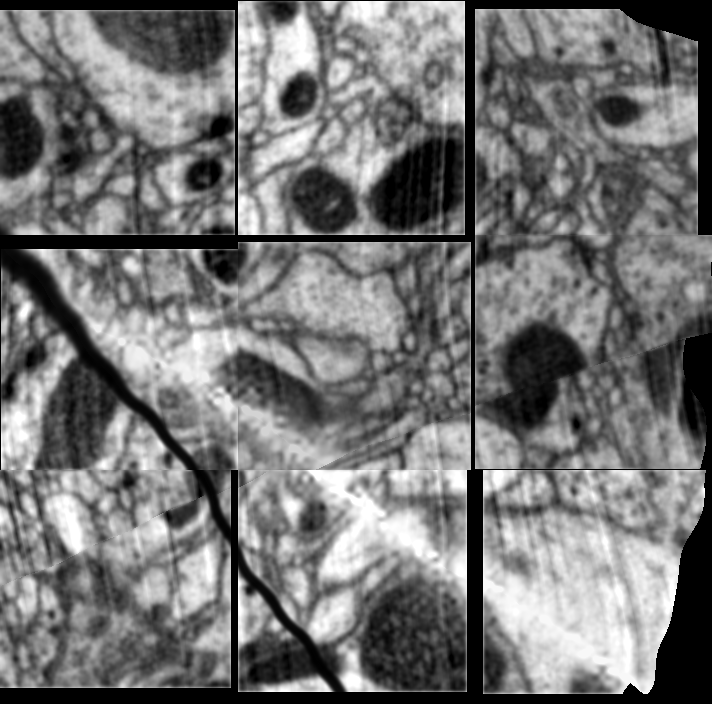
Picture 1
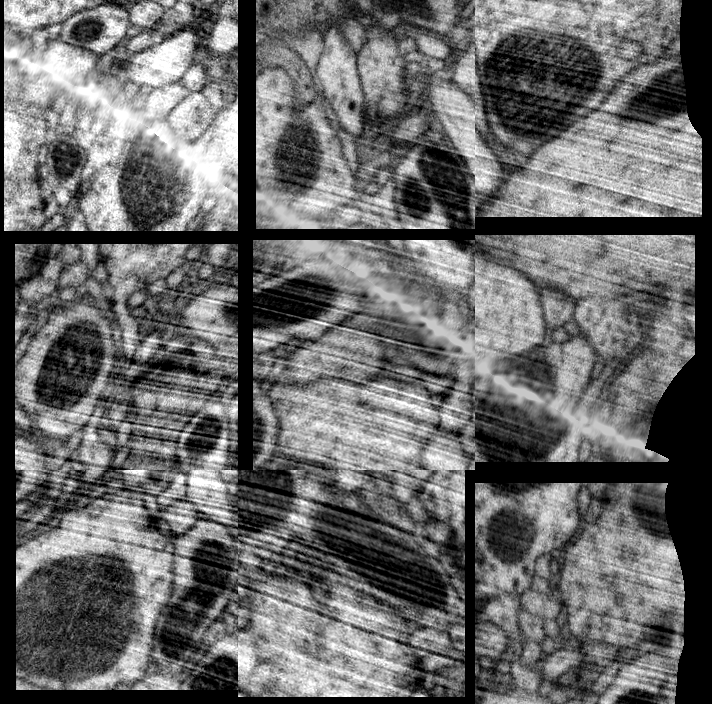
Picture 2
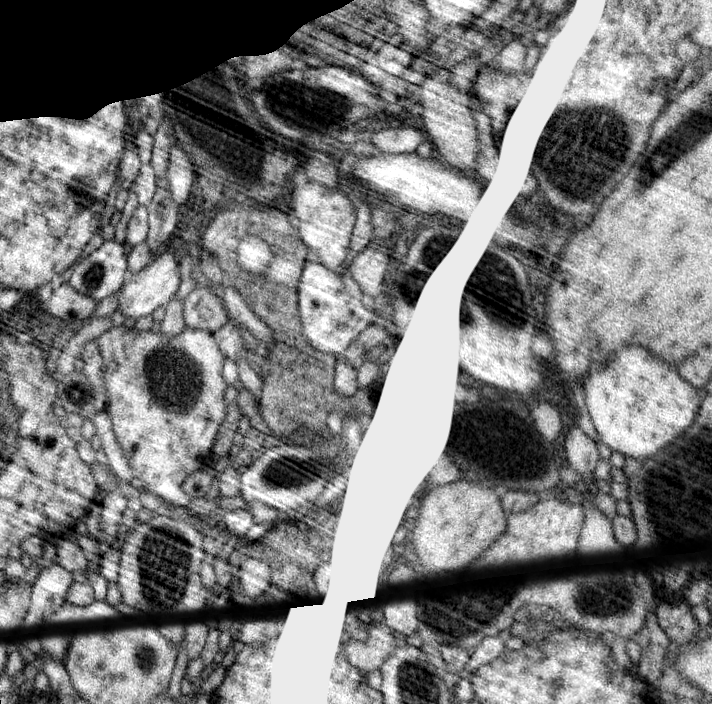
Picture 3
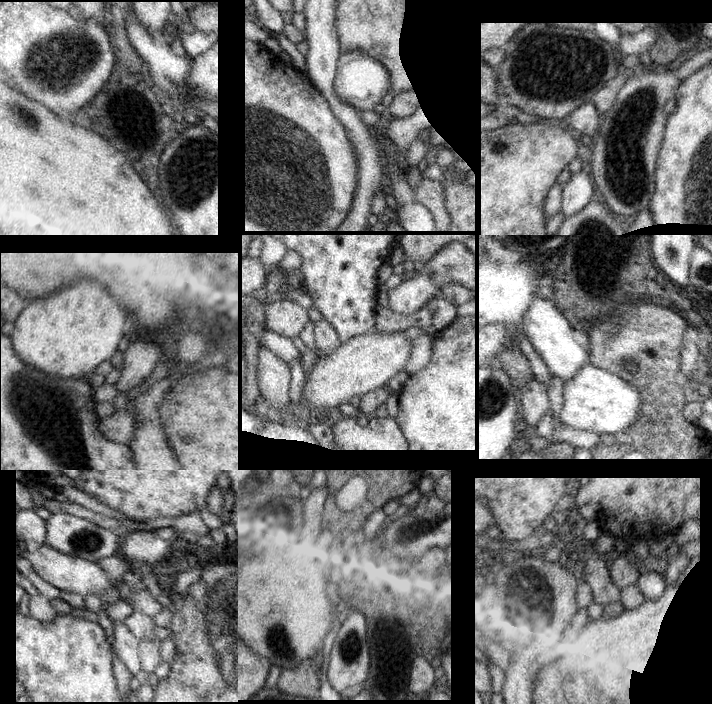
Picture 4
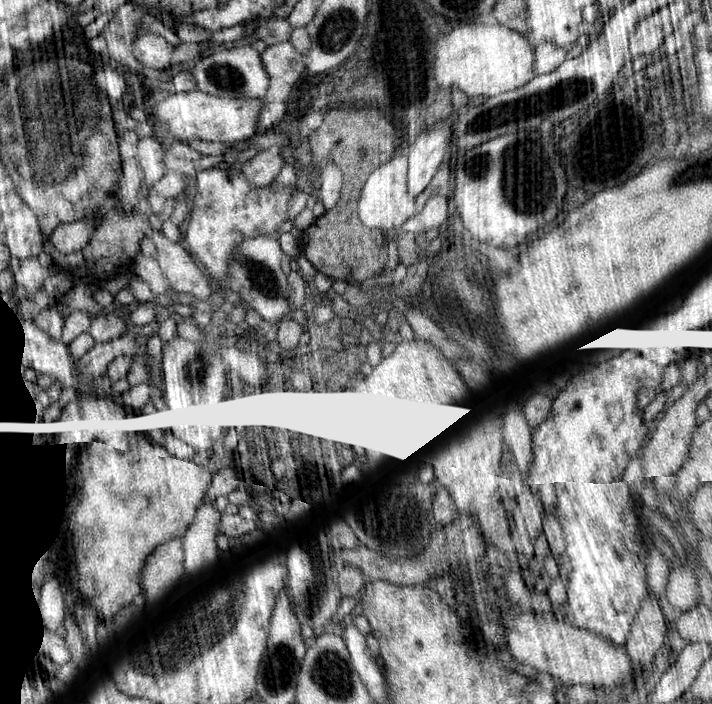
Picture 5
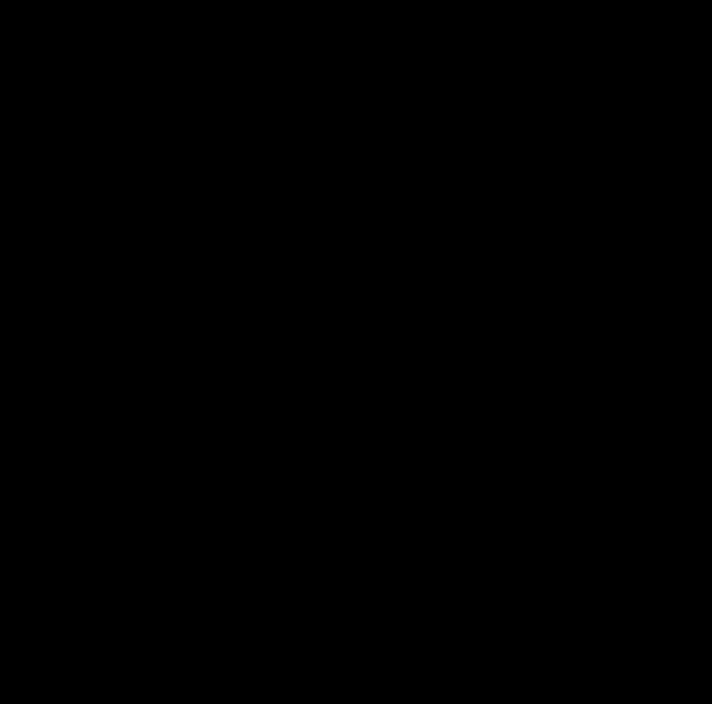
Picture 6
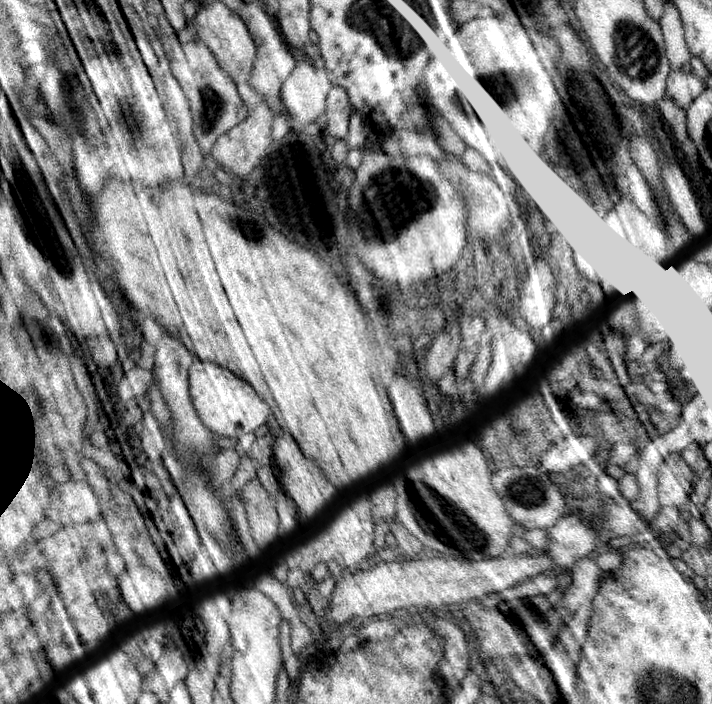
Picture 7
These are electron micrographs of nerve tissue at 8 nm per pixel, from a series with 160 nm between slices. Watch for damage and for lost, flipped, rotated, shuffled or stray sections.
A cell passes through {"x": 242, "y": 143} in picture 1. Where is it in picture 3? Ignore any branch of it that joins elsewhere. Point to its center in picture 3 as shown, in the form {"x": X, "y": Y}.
{"x": 400, "y": 611}

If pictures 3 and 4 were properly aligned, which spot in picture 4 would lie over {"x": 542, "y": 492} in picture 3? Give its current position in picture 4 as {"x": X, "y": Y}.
{"x": 200, "y": 360}

